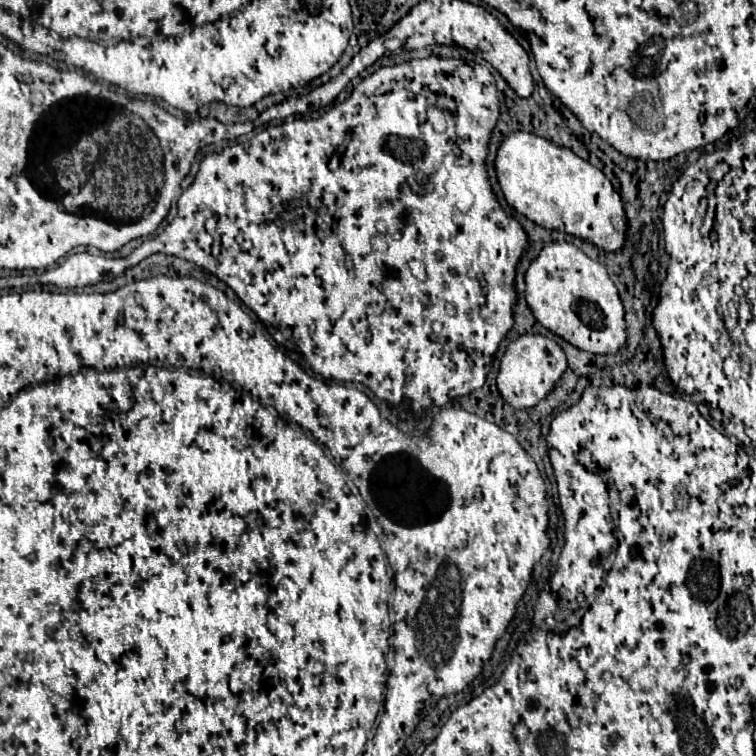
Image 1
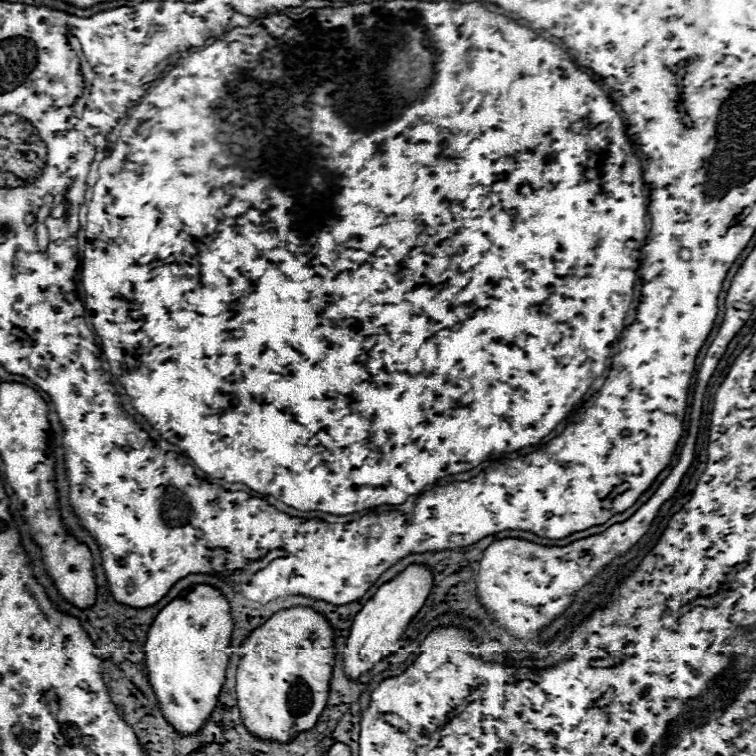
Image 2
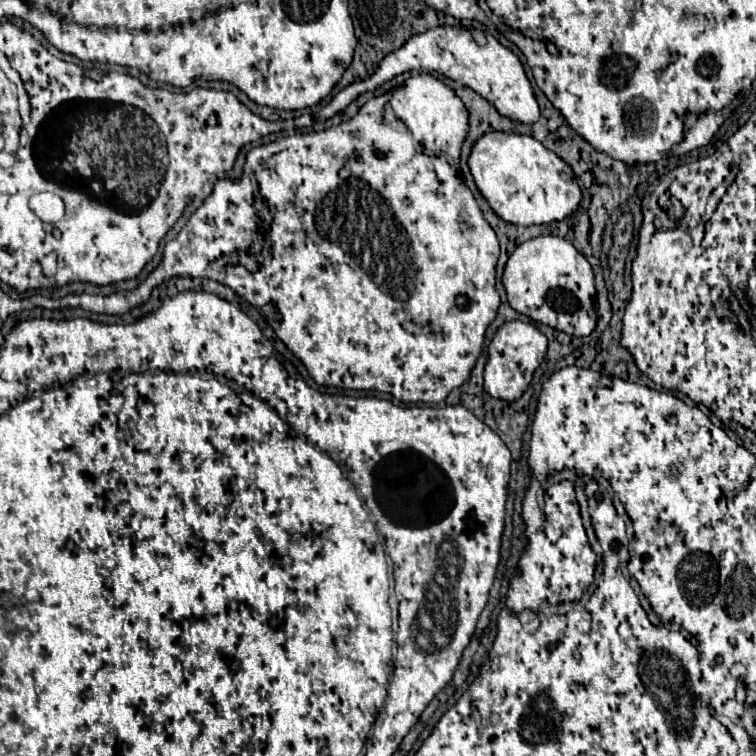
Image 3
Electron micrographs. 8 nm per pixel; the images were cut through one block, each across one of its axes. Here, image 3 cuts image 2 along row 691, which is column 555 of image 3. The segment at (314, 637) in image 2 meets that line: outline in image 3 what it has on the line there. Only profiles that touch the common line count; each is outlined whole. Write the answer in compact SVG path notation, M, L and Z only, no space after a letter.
M538 236L522 242L508 258L502 276L508 304L528 318L570 336L590 336L598 322L596 280L590 262L564 238Z

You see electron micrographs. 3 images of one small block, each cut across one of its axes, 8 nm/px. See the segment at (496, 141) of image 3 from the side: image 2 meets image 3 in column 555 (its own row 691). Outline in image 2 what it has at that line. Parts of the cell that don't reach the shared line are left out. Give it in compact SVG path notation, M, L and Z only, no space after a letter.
M196 584L196 588L188 588L188 592L172 600L168 608L162 608L152 622L144 644L146 674L164 720L180 736L200 732L212 718L232 654L230 638L230 604L216 588L206 584Z

